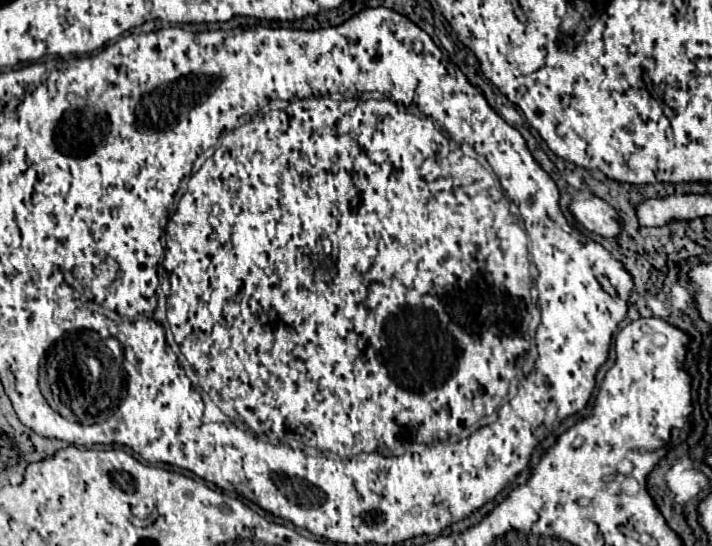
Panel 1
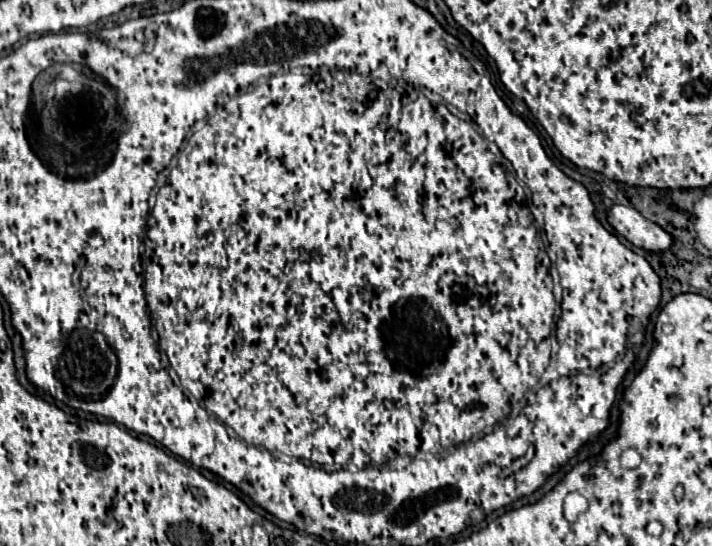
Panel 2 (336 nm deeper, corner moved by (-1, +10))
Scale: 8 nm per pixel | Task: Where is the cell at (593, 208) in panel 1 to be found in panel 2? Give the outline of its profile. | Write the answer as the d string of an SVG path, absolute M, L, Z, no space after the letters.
M614 204L608 212L608 222L634 246L648 252L664 252L672 246L672 236L658 224L646 220L638 210L630 206Z

